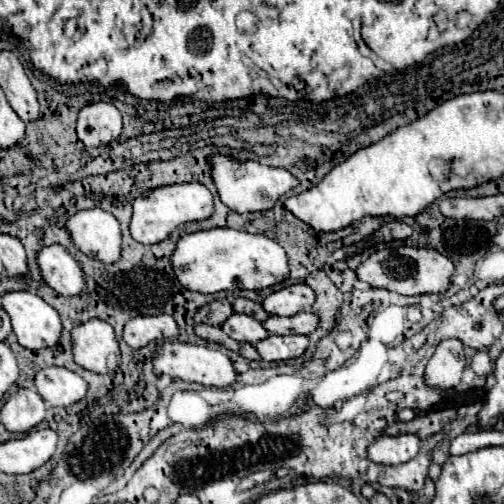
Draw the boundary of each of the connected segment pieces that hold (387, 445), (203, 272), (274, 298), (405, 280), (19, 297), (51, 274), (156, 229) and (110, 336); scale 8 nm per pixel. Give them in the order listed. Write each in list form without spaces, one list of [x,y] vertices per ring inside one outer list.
[[[401,434],[401,436],[381,436],[369,446],[367,458],[379,464],[403,464],[415,458],[421,450],[423,440],[415,434]]]
[[[211,228],[181,236],[173,254],[173,270],[187,290],[201,294],[223,290],[263,290],[289,278],[287,254],[275,240],[263,234],[249,234],[231,228]]]
[[[293,284],[269,294],[263,308],[273,316],[295,316],[313,306],[315,292],[307,284]]]
[[[383,248],[377,250],[369,256],[367,262],[363,262],[357,268],[357,276],[363,282],[369,282],[375,288],[387,288],[405,296],[415,296],[415,294],[443,294],[447,292],[451,284],[451,276],[455,274],[453,262],[439,254],[433,248]]]
[[[7,292],[3,310],[9,314],[13,332],[23,348],[41,350],[59,342],[63,330],[59,312],[43,298],[31,292]]]
[[[45,246],[37,262],[43,280],[61,296],[77,296],[85,290],[83,266],[63,246]]]
[[[199,182],[155,188],[133,202],[131,236],[141,244],[159,244],[167,240],[175,228],[209,218],[213,214],[213,208],[213,194],[207,190],[207,186]]]
[[[93,318],[71,332],[75,362],[95,374],[111,374],[119,368],[121,352],[111,324]]]

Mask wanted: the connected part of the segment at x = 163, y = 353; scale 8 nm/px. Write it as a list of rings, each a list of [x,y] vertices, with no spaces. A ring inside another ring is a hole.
[[[163,342],[155,350],[153,366],[155,366],[155,372],[159,372],[159,374],[167,374],[167,376],[173,376],[173,378],[197,382],[197,384],[203,384],[203,386],[215,386],[215,388],[227,388],[237,378],[233,362],[221,350],[213,350],[213,348],[197,346],[197,344]]]

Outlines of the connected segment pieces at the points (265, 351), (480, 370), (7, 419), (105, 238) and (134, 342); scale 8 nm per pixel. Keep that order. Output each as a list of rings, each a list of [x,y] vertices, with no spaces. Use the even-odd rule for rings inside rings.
[[[269,336],[255,344],[257,352],[265,362],[279,362],[279,360],[293,360],[299,358],[309,346],[307,336]]]
[[[477,352],[473,362],[471,362],[471,368],[475,370],[475,374],[485,374],[485,376],[493,376],[493,360],[487,352]]]
[[[19,388],[1,408],[1,422],[9,432],[25,434],[45,420],[45,400],[29,388]]]
[[[101,208],[81,210],[67,220],[75,246],[91,258],[113,264],[121,256],[121,226],[117,218]]]
[[[137,316],[125,324],[123,340],[131,348],[143,348],[155,340],[175,338],[179,334],[179,326],[175,324],[173,316]]]

